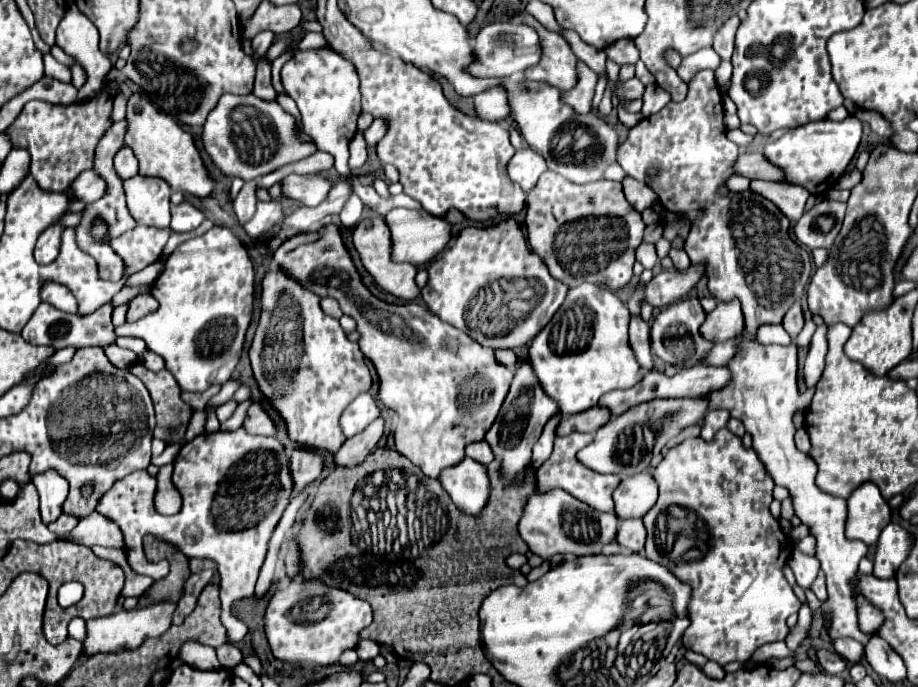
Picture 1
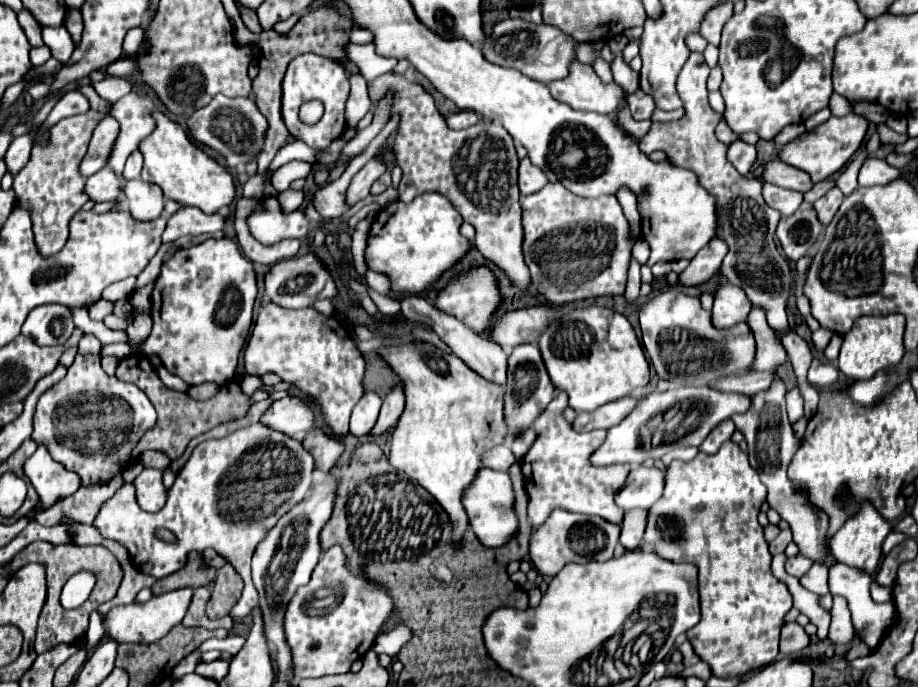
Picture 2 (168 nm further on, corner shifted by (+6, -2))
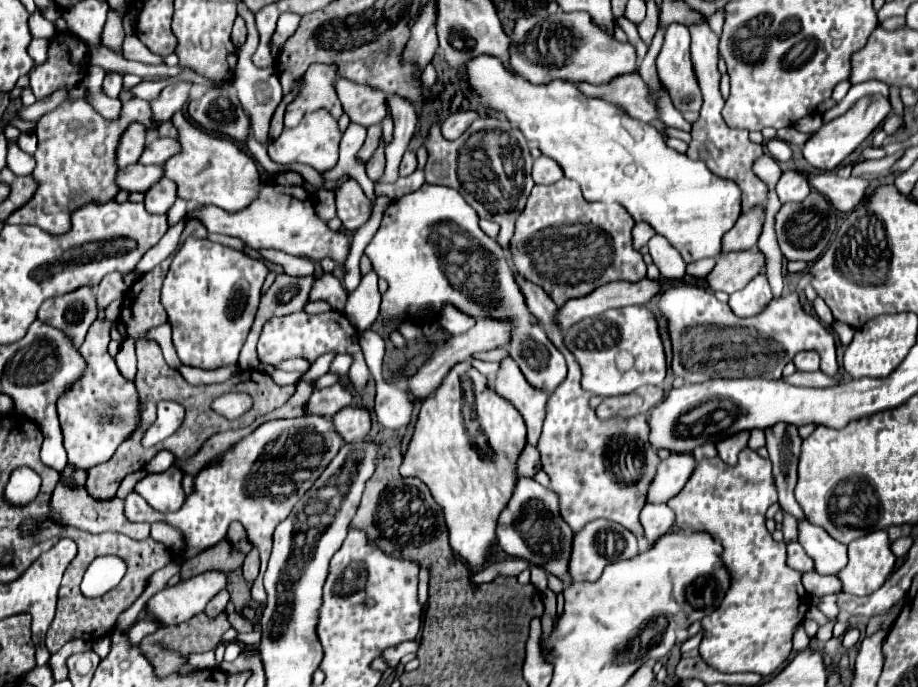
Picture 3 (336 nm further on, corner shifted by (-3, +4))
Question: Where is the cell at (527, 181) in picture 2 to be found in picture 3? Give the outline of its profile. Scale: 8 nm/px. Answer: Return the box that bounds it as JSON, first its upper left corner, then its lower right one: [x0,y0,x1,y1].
[532,155,564,185]

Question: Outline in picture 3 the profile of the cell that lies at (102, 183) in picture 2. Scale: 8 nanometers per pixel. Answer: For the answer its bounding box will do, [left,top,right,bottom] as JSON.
[118,165,164,191]

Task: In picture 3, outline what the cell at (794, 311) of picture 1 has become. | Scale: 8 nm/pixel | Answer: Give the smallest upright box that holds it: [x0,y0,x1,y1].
[794,351,820,371]

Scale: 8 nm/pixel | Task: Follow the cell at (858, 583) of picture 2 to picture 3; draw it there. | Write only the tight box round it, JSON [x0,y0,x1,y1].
[798,521,846,571]

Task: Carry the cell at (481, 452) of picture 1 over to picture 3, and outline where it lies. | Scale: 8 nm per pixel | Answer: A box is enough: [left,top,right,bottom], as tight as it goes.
[518,445,542,477]

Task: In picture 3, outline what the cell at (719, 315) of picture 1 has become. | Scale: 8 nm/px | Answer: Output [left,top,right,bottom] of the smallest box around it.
[730,275,774,317]

